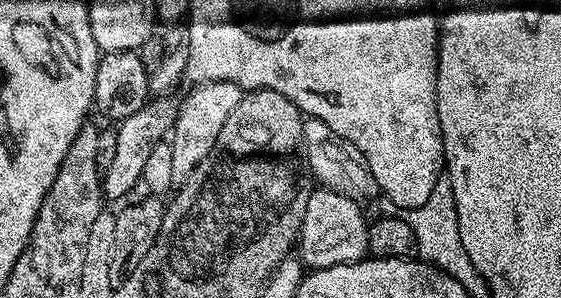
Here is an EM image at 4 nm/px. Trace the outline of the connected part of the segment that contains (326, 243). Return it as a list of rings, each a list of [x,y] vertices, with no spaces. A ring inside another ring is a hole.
[[[321,186],[315,187],[308,198],[308,210],[304,210],[302,233],[298,236],[297,255],[307,269],[327,268],[355,264],[357,260],[367,259],[368,220],[362,217],[363,209],[352,198],[336,194]]]

